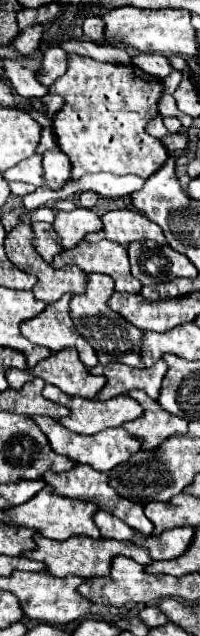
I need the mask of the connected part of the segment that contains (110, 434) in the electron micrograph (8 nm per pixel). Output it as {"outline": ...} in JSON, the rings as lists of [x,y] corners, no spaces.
{"outline":[[[33,417],[35,423],[43,429],[43,433],[47,435],[49,443],[51,443],[51,449],[55,453],[61,453],[61,455],[67,455],[71,457],[73,461],[77,463],[85,463],[85,465],[91,465],[95,467],[97,471],[111,471],[115,465],[119,463],[125,463],[133,453],[137,453],[143,445],[141,439],[135,439],[133,435],[129,435],[123,427],[119,429],[105,429],[103,433],[97,433],[97,435],[81,435],[81,433],[73,433],[73,431],[67,431],[57,419],[53,417]]]}

